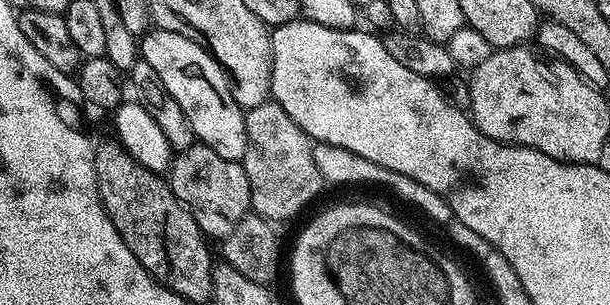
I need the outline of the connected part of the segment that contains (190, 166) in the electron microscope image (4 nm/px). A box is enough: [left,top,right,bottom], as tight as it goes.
[167,141,251,241]

